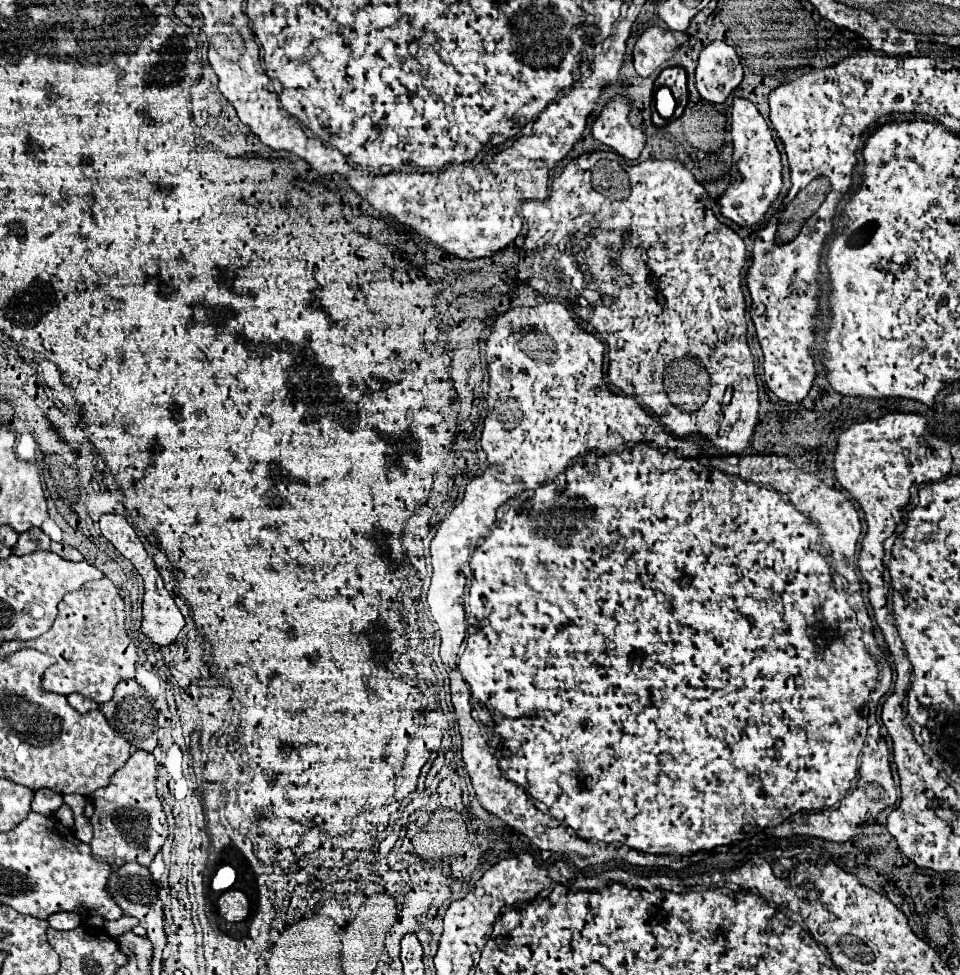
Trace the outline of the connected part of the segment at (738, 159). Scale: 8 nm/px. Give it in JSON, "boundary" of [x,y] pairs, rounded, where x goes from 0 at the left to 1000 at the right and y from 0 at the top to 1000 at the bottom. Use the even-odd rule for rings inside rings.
{"boundary":[[[765,101],[763,107],[763,150],[765,158],[763,164],[767,168],[767,181],[760,185],[758,193],[754,195],[750,203],[750,217],[754,224],[763,226],[769,232],[785,232],[796,224],[802,209],[810,203],[815,193],[815,168],[813,168],[813,156],[808,152],[808,146],[804,142],[804,135],[798,127],[798,123],[792,119],[788,109],[781,103]]]}

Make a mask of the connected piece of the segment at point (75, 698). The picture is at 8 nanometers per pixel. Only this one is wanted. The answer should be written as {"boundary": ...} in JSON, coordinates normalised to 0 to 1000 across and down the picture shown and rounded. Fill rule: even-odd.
{"boundary":[[[71,712],[69,716],[71,716],[71,722],[81,730],[94,730],[94,728],[102,726],[102,722],[96,716],[90,716],[85,712]]]}

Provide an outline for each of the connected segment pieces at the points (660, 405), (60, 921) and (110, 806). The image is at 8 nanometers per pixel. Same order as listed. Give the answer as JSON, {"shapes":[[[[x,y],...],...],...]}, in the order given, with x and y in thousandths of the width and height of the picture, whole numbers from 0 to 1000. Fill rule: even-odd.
{"shapes":[[[[640,156],[608,158],[577,183],[575,197],[567,207],[548,207],[544,222],[552,236],[542,256],[542,289],[567,304],[585,304],[588,297],[588,306],[600,314],[606,326],[613,326],[613,332],[635,357],[635,394],[665,408],[706,449],[729,445],[750,464],[775,464],[790,433],[790,398],[777,351],[777,320],[771,295],[777,252],[763,234],[744,222],[735,195],[723,185],[721,176],[704,164],[677,162],[660,168],[650,166]],[[642,277],[645,288],[653,292],[644,302],[638,299]]],[[[60,935],[53,938],[50,946],[57,954],[75,954],[84,948],[84,939],[77,935]]],[[[142,769],[133,782],[115,796],[110,808],[100,810],[94,821],[98,827],[98,837],[94,839],[98,847],[98,859],[94,864],[96,878],[110,886],[133,886],[144,884],[156,888],[163,874],[169,870],[175,857],[175,845],[169,825],[163,816],[163,779],[156,771]]]]}

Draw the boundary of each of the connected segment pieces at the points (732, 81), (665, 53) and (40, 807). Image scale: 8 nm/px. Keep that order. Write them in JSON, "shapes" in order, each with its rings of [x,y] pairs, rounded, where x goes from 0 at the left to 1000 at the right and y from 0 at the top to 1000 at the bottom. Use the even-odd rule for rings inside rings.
{"shapes":[[[[740,43],[731,49],[725,70],[725,88],[740,107],[752,107],[773,84],[773,68],[767,51],[756,43]]],[[[675,29],[660,47],[660,70],[669,80],[679,78],[694,62],[702,57],[706,49],[704,39],[698,31],[692,29]]],[[[40,810],[35,812],[35,821],[33,821],[33,833],[40,835],[48,835],[48,837],[56,837],[56,833],[65,827],[65,816],[60,812],[54,810]]]]}

